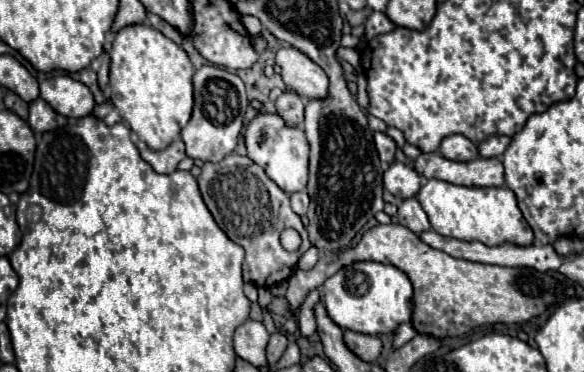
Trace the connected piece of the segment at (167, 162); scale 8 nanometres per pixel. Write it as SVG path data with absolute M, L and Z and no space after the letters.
M181 138L173 140L165 150L145 148L145 150L141 150L141 156L143 156L143 160L147 160L155 168L155 172L171 174L173 170L177 170L177 164L185 158L183 140Z

